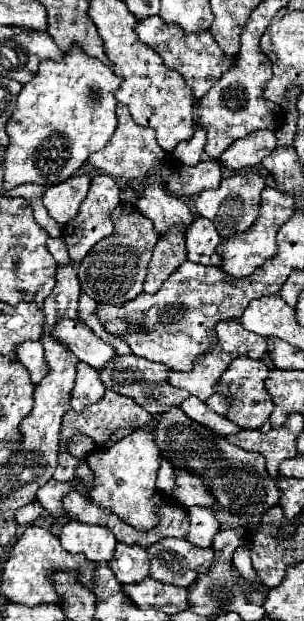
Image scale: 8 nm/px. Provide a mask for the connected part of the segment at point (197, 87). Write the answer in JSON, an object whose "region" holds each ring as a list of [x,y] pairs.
{"region":[[[149,16],[149,18],[145,18],[145,20],[139,20],[139,24],[137,24],[137,34],[139,34],[139,38],[141,38],[147,46],[151,46],[151,48],[163,58],[163,62],[165,62],[169,68],[177,70],[177,72],[185,78],[185,82],[187,82],[187,86],[193,90],[193,96],[195,96],[195,98],[203,98],[205,92],[209,92],[209,88],[221,78],[221,74],[235,64],[235,58],[229,60],[229,58],[221,52],[221,48],[217,46],[217,42],[213,40],[213,36],[211,36],[209,30],[185,34],[185,32],[181,32],[179,26],[167,24],[167,22],[163,22],[159,16]]]}

